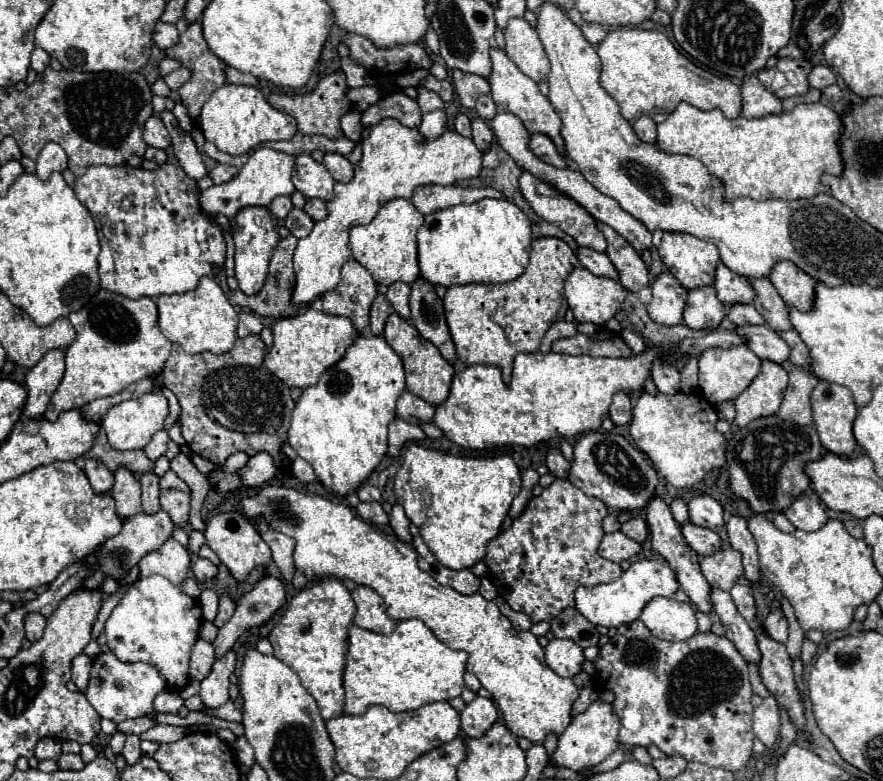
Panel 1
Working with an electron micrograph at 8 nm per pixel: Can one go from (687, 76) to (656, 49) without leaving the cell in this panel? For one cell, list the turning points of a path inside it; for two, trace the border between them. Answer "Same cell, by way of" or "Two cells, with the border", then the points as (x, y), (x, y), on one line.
Same cell, by way of (685, 76)

